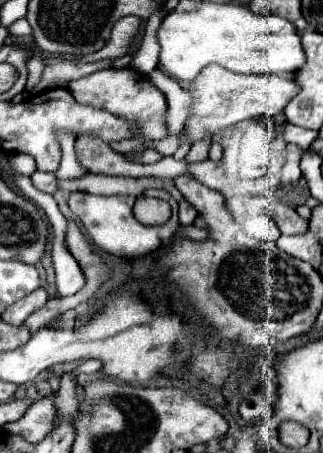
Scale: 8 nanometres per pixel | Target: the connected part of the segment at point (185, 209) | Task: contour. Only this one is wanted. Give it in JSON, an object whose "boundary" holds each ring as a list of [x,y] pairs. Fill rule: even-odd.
{"boundary":[[[182,200],[180,202],[180,224],[182,226],[190,226],[196,216],[198,216],[198,212],[194,214],[194,206],[188,200]]]}

